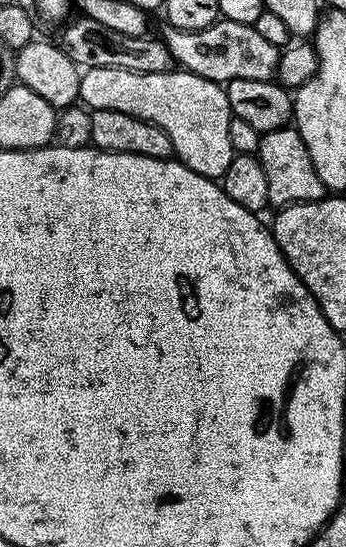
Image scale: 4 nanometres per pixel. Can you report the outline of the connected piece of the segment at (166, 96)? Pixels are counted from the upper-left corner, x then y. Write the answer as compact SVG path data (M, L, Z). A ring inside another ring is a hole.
M87 68L82 72L78 100L86 103L87 109L90 110L120 110L120 114L132 114L144 122L152 122L160 126L160 130L164 130L164 134L172 138L174 156L192 170L196 170L196 174L207 176L209 180L217 181L222 177L224 170L228 170L236 154L228 138L232 113L226 97L226 89L217 80L200 78L200 74L192 74L185 70L140 74L119 68Z

